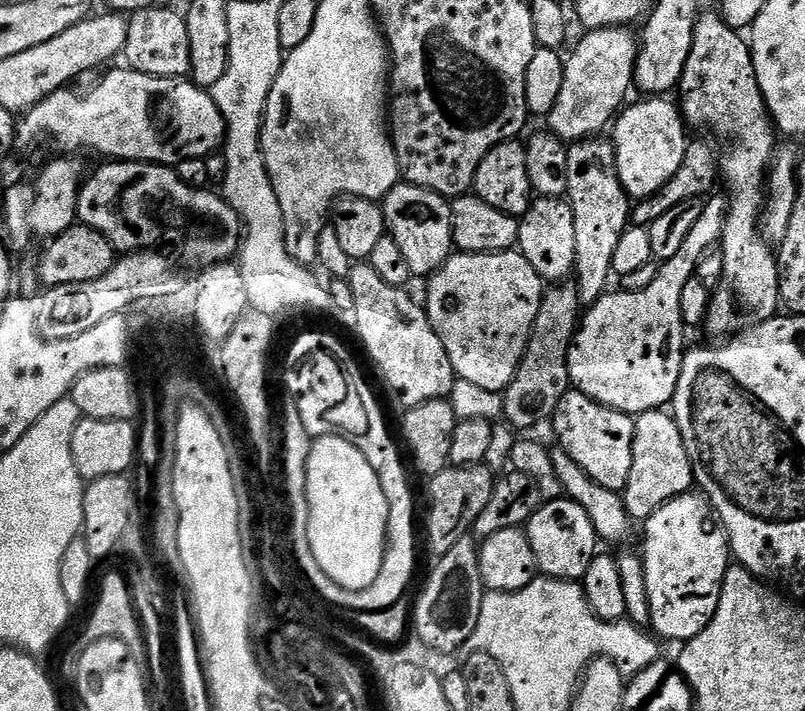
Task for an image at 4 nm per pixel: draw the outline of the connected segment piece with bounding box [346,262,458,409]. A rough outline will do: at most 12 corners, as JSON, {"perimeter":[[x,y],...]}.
{"perimeter":[[356,262],[356,332],[405,409],[458,379],[425,305]]}

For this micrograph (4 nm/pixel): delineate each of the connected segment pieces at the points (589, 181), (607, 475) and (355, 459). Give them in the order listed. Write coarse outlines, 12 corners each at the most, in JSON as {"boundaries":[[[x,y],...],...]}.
{"boundaries":[[[611,139],[568,149],[574,283],[597,304],[630,227]],[[569,390],[551,415],[598,486],[630,478],[633,417]],[[315,437],[310,550],[348,593],[378,578],[388,503],[366,454]]]}

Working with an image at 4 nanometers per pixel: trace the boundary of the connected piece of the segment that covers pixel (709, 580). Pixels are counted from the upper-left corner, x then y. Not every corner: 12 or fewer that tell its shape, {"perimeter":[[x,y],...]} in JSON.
{"perimeter":[[683,492],[643,521],[651,631],[692,640],[730,567],[712,503]]}

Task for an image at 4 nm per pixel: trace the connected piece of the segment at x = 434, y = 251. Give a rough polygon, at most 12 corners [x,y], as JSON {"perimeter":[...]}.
{"perimeter":[[417,184],[383,198],[413,277],[453,255],[452,206]]}

